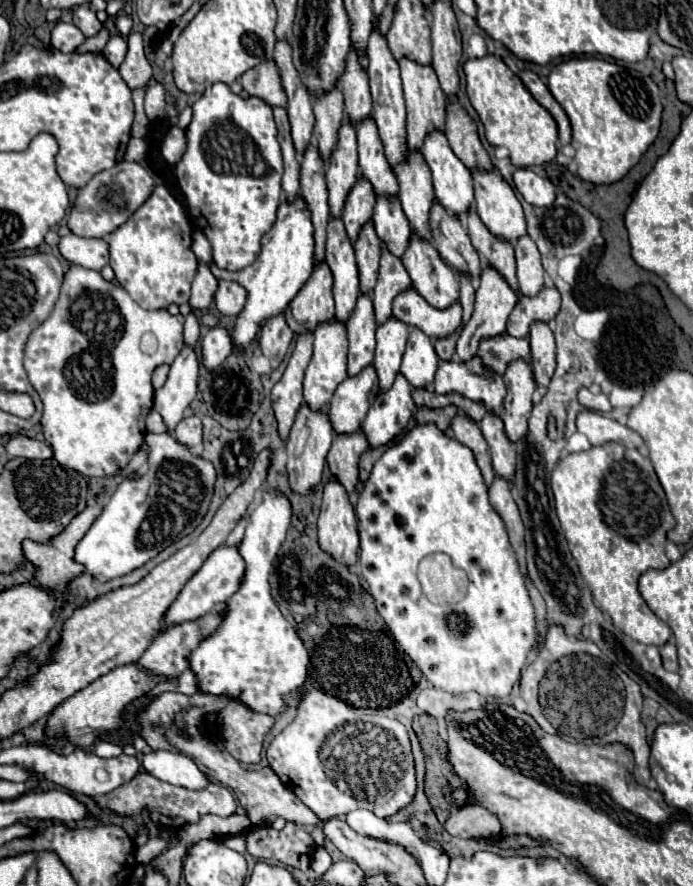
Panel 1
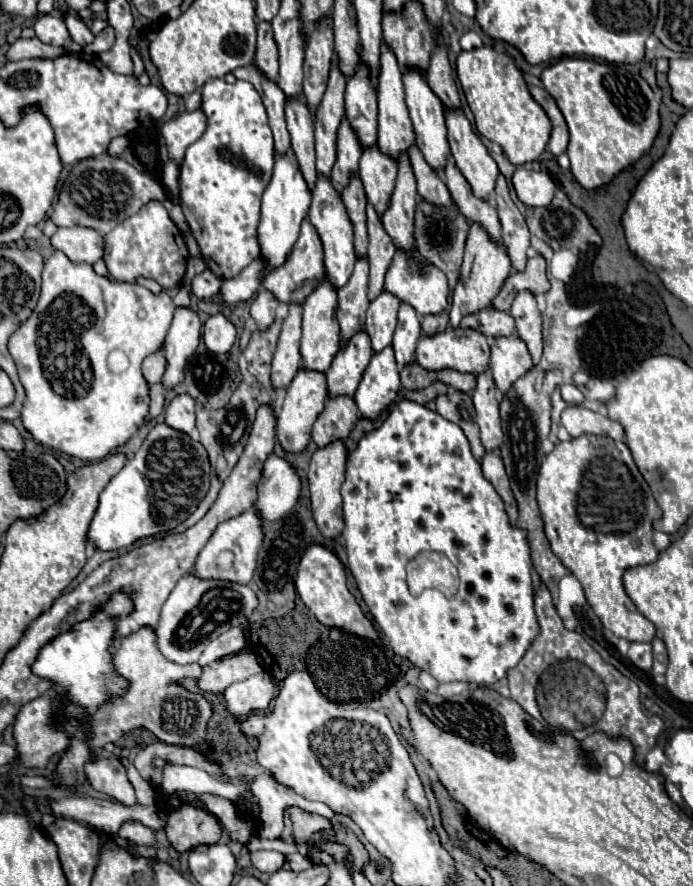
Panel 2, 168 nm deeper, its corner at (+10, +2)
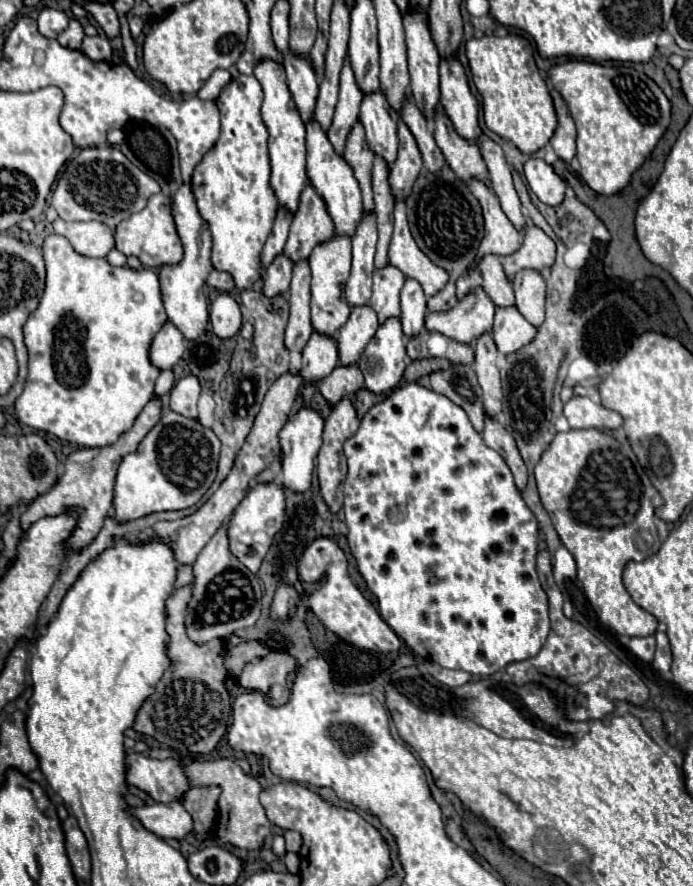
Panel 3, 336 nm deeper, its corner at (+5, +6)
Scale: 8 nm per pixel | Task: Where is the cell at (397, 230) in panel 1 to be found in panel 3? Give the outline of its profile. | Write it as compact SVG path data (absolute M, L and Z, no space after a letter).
M374 92L370 96L364 96L362 108L360 108L360 122L366 130L366 142L368 148L386 160L388 168L394 166L394 156L398 152L398 116L388 106L382 92Z

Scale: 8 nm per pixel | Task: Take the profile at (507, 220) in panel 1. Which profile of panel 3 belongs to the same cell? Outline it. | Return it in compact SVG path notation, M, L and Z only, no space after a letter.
M458 60L440 62L440 90L444 96L444 102L440 102L440 106L454 124L458 136L478 144L482 136L482 130L478 126L478 102L468 88L464 68Z

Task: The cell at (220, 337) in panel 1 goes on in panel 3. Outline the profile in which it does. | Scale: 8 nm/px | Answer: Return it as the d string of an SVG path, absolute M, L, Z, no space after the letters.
M218 294L218 298L212 302L210 324L220 340L228 340L238 334L242 324L242 314L238 302L230 294Z

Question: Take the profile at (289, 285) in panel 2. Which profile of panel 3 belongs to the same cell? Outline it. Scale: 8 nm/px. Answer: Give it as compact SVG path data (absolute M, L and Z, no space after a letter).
M308 182L300 198L298 212L290 224L290 234L288 234L284 252L286 256L290 256L292 264L298 264L302 260L308 260L310 252L318 244L332 240L332 236L334 236L332 218L324 202L320 200L320 196L314 192L314 188Z

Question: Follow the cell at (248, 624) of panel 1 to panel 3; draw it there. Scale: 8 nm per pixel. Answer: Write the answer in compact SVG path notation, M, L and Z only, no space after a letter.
M302 406L292 420L286 422L286 426L280 430L280 448L282 448L282 486L290 492L306 492L312 482L312 470L314 470L314 458L322 446L322 428L324 420L310 410L308 406Z

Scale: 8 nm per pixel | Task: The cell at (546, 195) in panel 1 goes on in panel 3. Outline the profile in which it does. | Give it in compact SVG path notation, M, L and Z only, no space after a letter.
M530 158L524 164L524 176L532 192L540 198L540 202L548 206L558 206L564 200L564 180L542 158Z

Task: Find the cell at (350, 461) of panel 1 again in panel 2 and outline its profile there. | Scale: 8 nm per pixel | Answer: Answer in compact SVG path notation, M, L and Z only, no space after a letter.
M329 396L321 414L313 424L311 438L319 448L329 444L329 440L347 438L357 420L357 404L351 396Z

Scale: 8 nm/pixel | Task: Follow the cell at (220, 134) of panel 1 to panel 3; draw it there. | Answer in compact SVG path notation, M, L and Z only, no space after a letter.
M238 76L222 88L216 106L222 120L220 136L194 168L192 192L196 196L198 212L212 234L212 266L216 270L230 272L236 288L246 290L252 288L252 284L262 276L260 252L268 234L272 232L272 224L276 218L276 196L268 182L270 156L266 152L266 124L262 124L262 116L258 116L258 108L262 106L262 86L258 84L258 80L254 80L254 76Z

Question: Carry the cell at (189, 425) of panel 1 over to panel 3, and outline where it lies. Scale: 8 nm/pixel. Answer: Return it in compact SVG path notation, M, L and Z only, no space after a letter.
M186 376L178 380L170 392L170 410L196 420L198 418L198 398L200 398L200 384L196 376Z

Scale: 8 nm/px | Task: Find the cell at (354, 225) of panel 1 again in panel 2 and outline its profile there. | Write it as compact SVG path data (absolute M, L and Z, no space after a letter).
M343 116L337 130L337 160L331 170L331 182L339 192L349 182L349 176L357 172L359 158L361 158L361 142L357 140L357 134Z

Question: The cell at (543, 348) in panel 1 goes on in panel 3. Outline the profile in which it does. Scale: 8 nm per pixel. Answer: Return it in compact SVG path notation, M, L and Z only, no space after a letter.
M522 270L512 280L516 294L518 312L534 326L540 328L544 322L544 302L546 302L546 284L536 270Z

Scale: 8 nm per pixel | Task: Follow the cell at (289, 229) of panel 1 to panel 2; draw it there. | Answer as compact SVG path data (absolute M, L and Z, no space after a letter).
M287 150L285 154L275 152L275 166L269 186L263 192L261 202L261 222L259 222L259 244L261 244L261 256L269 260L269 268L265 274L285 262L285 256L289 254L289 248L293 248L297 240L297 232L301 228L301 222L307 218L309 212L309 200L311 190L299 170L299 162L293 154L293 150Z

